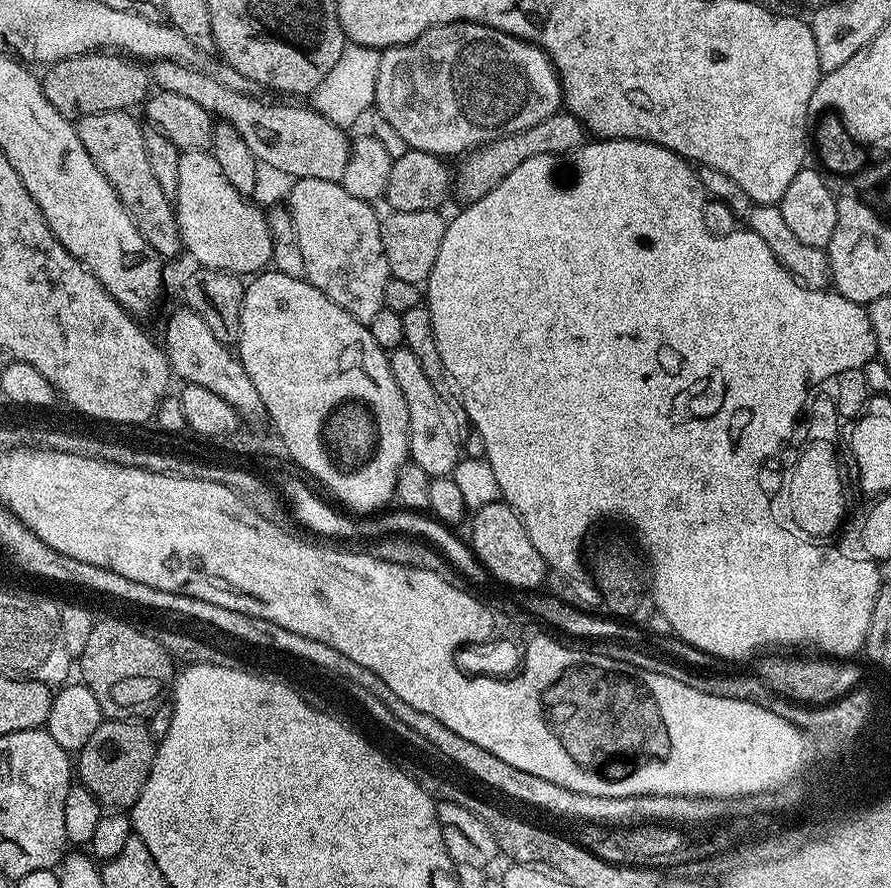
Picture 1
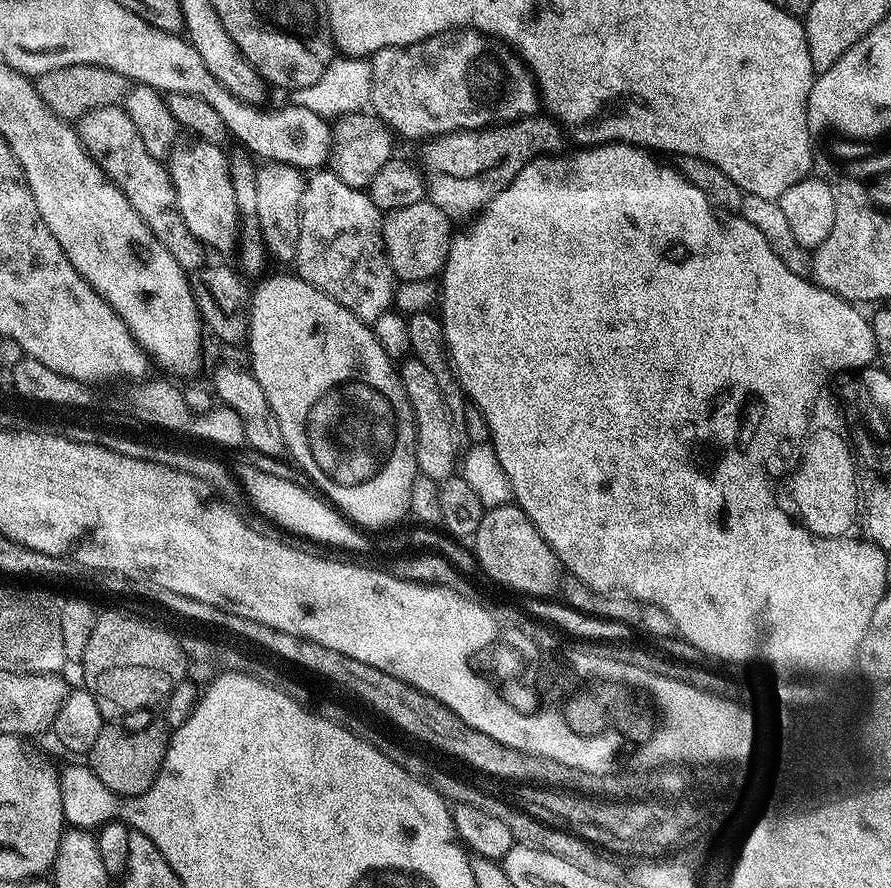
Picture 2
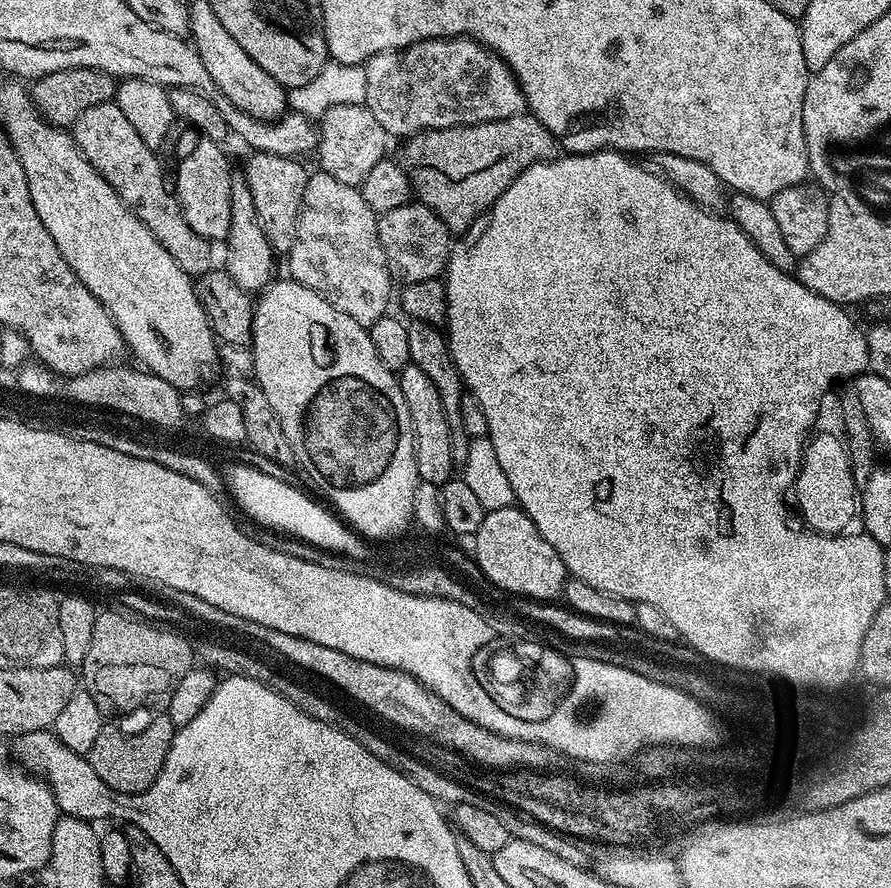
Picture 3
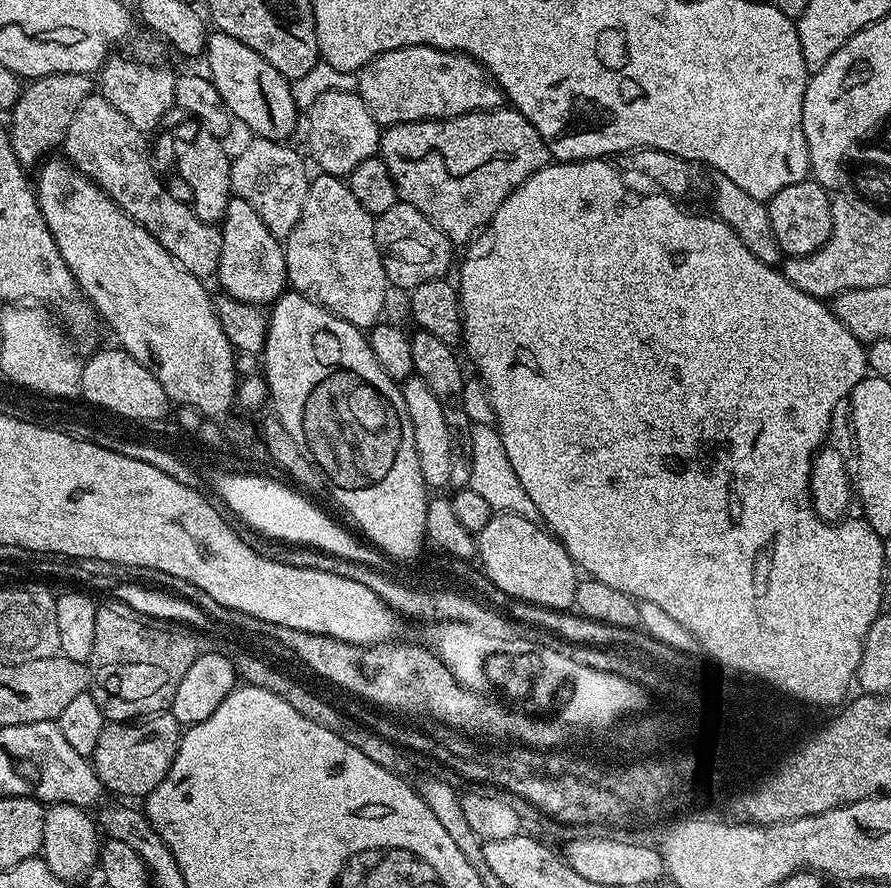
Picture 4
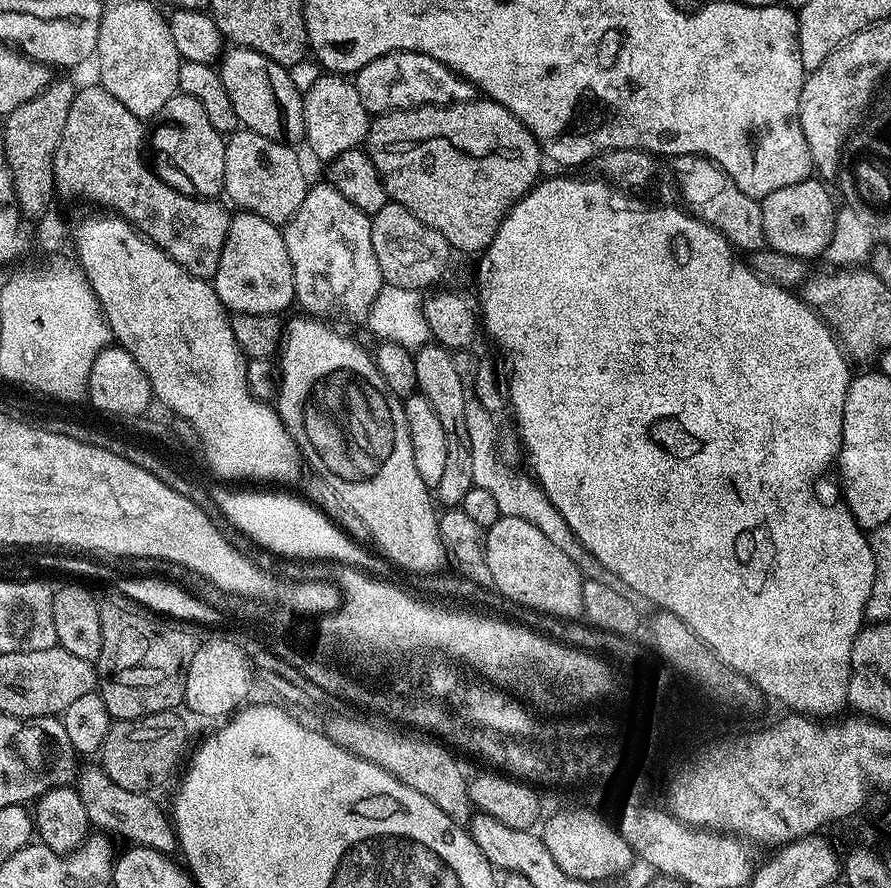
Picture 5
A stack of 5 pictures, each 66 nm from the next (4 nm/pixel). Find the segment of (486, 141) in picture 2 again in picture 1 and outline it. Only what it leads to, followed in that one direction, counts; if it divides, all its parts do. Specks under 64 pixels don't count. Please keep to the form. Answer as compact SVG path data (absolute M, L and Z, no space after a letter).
M566 110L555 112L550 118L538 122L538 126L530 126L526 130L518 130L512 136L502 136L490 144L483 144L481 148L474 148L459 161L457 168L454 168L454 192L464 199L464 202L471 202L490 194L510 170L522 166L526 158L538 154L554 154L562 156L581 148L586 142L586 130Z

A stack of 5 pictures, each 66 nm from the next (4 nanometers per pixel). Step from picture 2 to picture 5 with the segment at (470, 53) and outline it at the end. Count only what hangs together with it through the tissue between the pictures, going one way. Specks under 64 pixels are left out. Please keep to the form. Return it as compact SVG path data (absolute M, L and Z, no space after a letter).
M387 52L384 56L374 58L374 62L362 66L355 73L354 83L358 98L362 98L362 106L366 106L369 114L461 104L474 96L474 85L468 79L421 52Z

